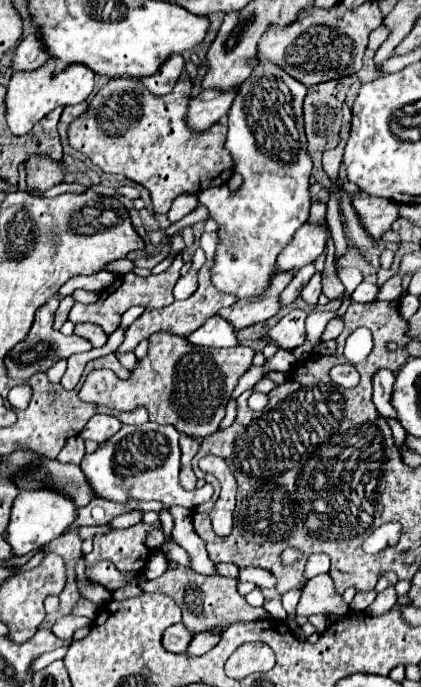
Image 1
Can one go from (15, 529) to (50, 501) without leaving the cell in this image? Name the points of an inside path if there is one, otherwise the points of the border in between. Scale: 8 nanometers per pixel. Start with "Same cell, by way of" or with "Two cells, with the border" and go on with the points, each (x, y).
Same cell, by way of (34, 517)

